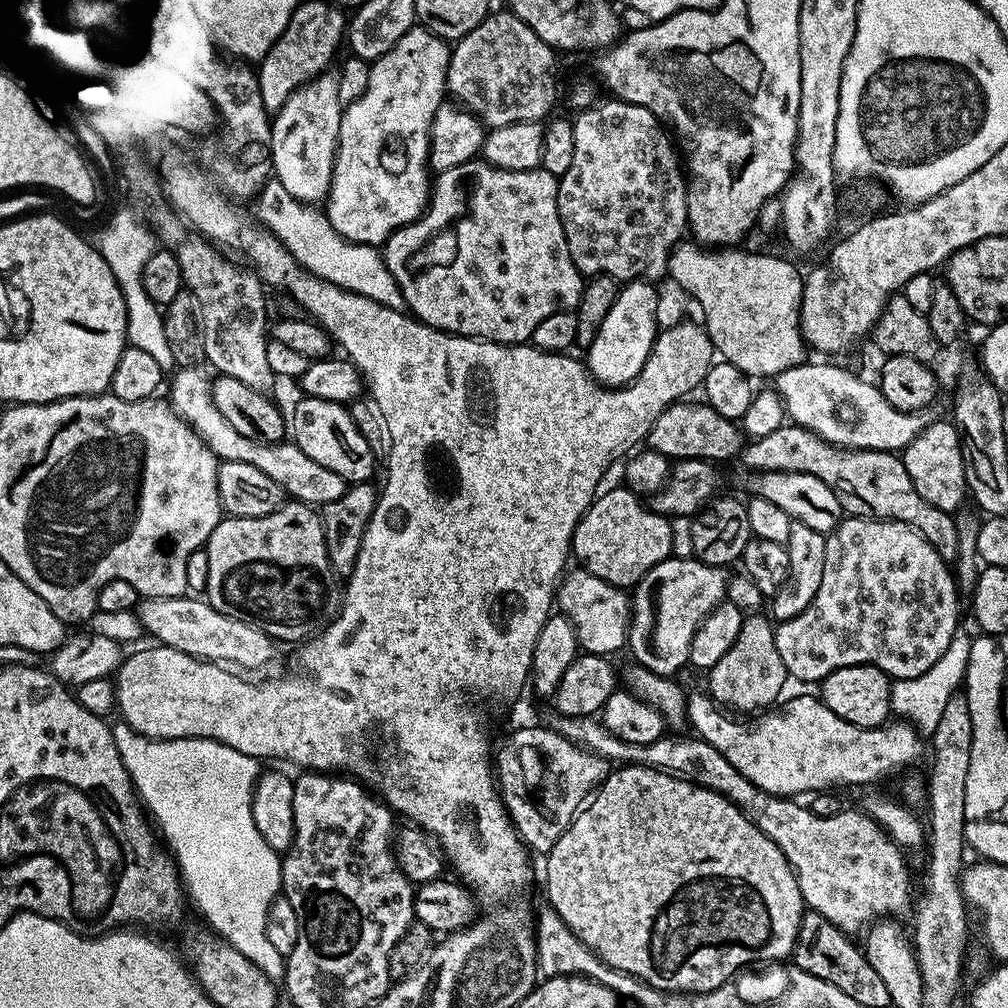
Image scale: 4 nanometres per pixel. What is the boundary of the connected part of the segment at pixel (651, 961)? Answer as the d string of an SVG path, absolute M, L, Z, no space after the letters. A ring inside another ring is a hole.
M625 764L609 771L603 784L581 807L572 820L572 825L560 835L558 842L548 853L544 864L544 888L548 891L547 903L570 926L573 934L602 962L614 970L626 970L634 978L645 980L663 992L683 992L695 994L709 992L722 986L741 970L761 962L784 962L795 953L796 939L800 923L806 911L802 894L790 862L778 850L778 846L736 804L732 804L722 794L700 784L694 784L683 776L673 776L660 768L647 768L641 764Z

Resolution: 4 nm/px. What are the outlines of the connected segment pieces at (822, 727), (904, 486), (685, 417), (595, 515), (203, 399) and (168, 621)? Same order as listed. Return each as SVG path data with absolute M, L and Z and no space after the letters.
M707 694L693 700L691 697L686 716L690 728L692 724L691 731L710 742L742 778L750 778L754 786L775 796L800 798L803 792L819 794L836 790L839 784L876 784L920 756L921 733L907 722L859 728L838 718L819 695L792 696L786 700L775 710L765 711L756 725L735 724L733 717L725 714Z
M786 422L770 434L755 437L754 442L743 449L743 460L750 468L748 470L756 474L814 474L814 478L822 478L822 482L834 490L847 515L897 520L917 528L943 560L952 562L956 559L958 530L955 515L938 510L938 506L930 506L930 502L914 490L914 482L910 482L910 474L906 474L906 466L897 453L838 448L810 430Z
M677 402L662 410L662 414L658 414L658 422L654 422L654 426L648 432L647 447L668 457L672 462L677 460L721 462L720 460L728 460L731 456L739 457L746 444L746 436L741 425L718 414L718 410L714 410L707 402L688 403Z
M619 486L601 491L592 505L588 507L588 513L579 520L572 535L573 555L580 560L579 567L610 582L614 586L628 590L640 583L644 576L658 562L669 559L672 552L672 524L667 516L658 514L637 493L627 486Z
M203 367L182 368L171 377L172 396L170 403L172 411L181 416L187 424L206 442L206 446L217 460L229 460L230 462L246 462L250 466L258 466L262 474L267 474L282 486L282 490L293 501L313 506L323 506L334 502L334 498L342 498L342 494L350 486L349 481L343 480L334 470L326 470L319 462L314 462L307 454L302 454L298 445L291 442L279 444L263 444L257 440L246 438L246 434L238 434L222 414L218 414L218 406L214 406L212 397L211 375L204 373Z
M185 594L178 598L144 598L134 609L140 619L140 627L153 636L157 645L173 648L182 654L190 654L212 664L231 666L236 670L249 668L256 672L264 668L276 656L277 641L252 624L238 622L230 614L218 614L207 599L196 594Z

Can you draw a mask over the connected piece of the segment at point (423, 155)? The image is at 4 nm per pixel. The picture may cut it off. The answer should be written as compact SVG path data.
M413 26L382 58L371 61L370 82L366 82L362 98L341 111L340 145L336 147L326 215L334 230L338 230L345 240L383 246L399 228L414 223L424 215L430 199L430 132L434 114L446 100L451 57L449 41L436 36L429 28Z

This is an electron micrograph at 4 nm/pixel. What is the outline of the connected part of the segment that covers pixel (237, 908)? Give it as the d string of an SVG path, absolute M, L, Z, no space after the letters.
M128 730L125 733L125 736L116 736L120 757L151 823L158 829L162 840L164 835L163 843L180 869L180 878L191 907L193 904L204 915L208 923L205 925L226 943L234 945L238 951L245 948L247 960L252 956L272 956L275 950L266 938L266 914L282 892L282 856L266 846L266 838L262 838L262 834L258 834L258 826L254 826L252 795L262 771L261 761L217 740L145 739L142 742L135 732Z

